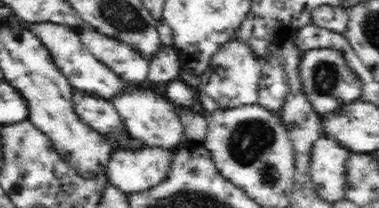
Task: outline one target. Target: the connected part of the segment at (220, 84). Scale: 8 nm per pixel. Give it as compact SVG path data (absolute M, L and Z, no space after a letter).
M238 29L235 35L219 45L217 51L211 54L208 68L197 77L199 90L215 98L219 109L258 103L259 83L264 74L264 58L255 52L249 40L243 40L237 32Z

